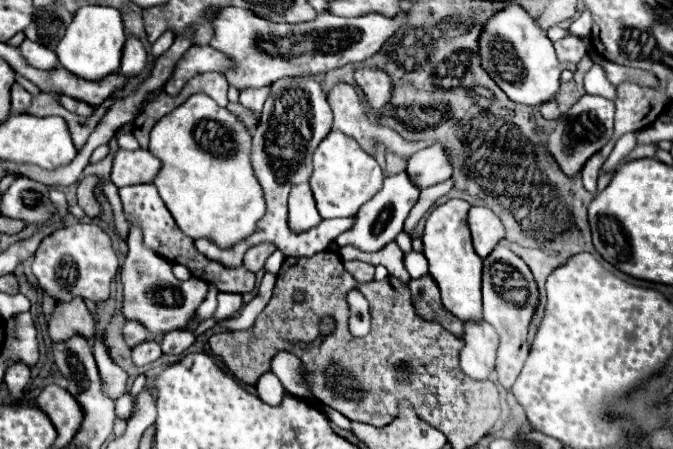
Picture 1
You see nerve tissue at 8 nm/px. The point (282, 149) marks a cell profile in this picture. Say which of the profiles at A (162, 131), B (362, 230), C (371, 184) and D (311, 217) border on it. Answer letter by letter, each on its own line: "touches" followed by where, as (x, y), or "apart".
A: touches (263, 193)
B: touches (346, 229)
C: touches (313, 154)
D: touches (286, 211)

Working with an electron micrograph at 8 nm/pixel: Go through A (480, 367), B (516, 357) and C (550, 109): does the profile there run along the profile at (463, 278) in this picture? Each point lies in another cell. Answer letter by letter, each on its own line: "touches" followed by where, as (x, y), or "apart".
A: touches (473, 322)
B: touches (481, 290)
C: apart

